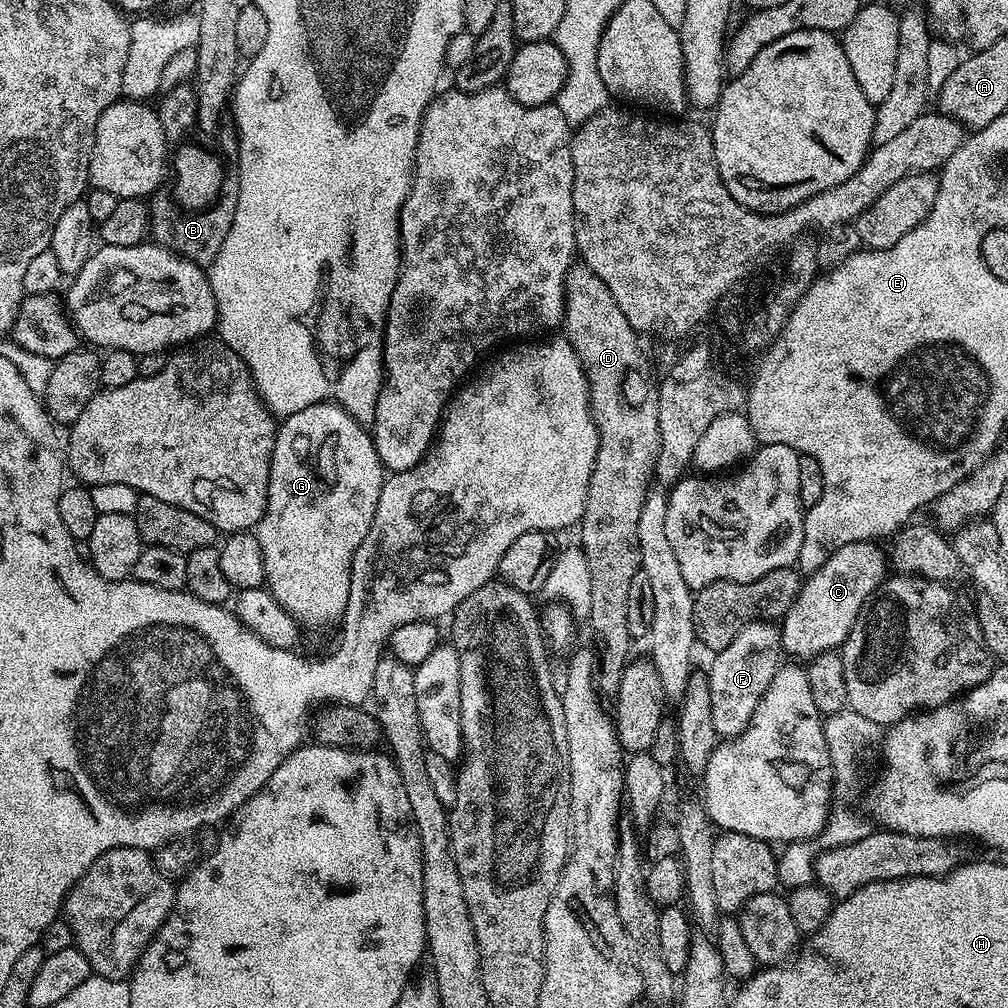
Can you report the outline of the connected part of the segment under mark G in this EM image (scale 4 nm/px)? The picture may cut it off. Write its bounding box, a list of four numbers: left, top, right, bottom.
[254,402,386,628]

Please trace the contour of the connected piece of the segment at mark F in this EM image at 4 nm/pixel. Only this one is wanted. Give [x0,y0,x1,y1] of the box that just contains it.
[706,620,782,738]

